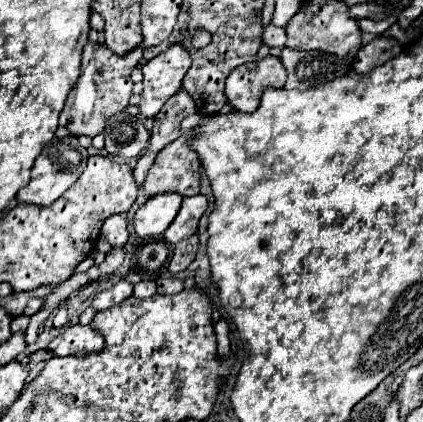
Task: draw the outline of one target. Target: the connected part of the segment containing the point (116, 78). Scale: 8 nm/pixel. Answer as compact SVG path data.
M88 42L82 56L82 74L76 88L70 90L68 102L60 114L60 126L68 128L72 136L86 134L92 138L100 134L106 126L106 120L128 106L134 86L130 74L140 64L140 58L142 58L142 46L128 52L126 56L116 56L106 46Z

